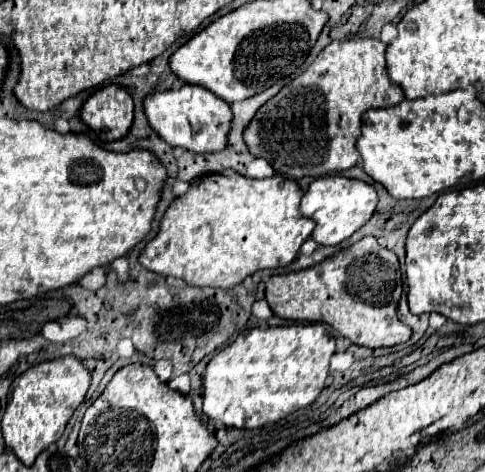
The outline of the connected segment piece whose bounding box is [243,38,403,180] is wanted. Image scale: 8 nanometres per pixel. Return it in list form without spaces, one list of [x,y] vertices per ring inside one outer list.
[[[371,38],[325,46],[313,64],[267,100],[245,126],[243,140],[249,152],[255,158],[265,158],[277,174],[293,180],[353,168],[359,162],[355,142],[363,112],[403,100],[403,90],[387,78],[385,48],[381,40]]]

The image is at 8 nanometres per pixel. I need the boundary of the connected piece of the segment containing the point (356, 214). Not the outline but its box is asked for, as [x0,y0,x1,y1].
[301,176,377,246]

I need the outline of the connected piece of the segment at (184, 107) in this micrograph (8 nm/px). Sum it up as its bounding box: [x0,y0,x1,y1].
[143,84,231,154]

